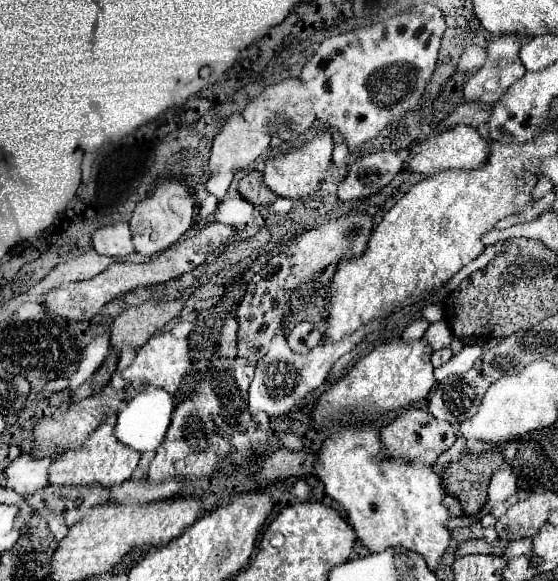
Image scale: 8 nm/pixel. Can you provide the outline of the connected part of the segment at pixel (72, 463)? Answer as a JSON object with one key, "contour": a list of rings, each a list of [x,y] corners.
{"contour":[[[109,414],[109,418],[101,422],[101,426],[87,438],[87,442],[83,442],[81,448],[69,448],[69,450],[59,452],[49,468],[49,484],[55,484],[55,486],[63,486],[63,484],[115,486],[131,478],[141,454],[137,454],[137,450],[129,450],[129,446],[121,446],[121,442],[115,436],[115,422],[117,422],[117,414]]]}

